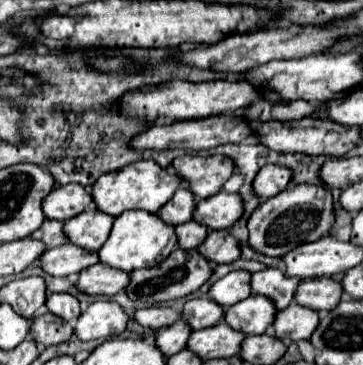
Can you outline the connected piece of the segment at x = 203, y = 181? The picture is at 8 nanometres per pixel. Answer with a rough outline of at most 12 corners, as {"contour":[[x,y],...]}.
{"contour":[[184,154],[172,162],[198,198],[222,190],[234,174],[228,156]]}

